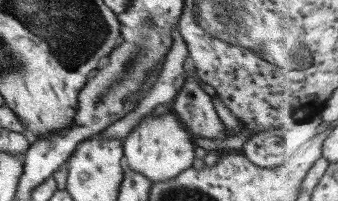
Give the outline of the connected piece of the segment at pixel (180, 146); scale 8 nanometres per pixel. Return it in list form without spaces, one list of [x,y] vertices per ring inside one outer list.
[[[148,113],[122,139],[123,167],[141,173],[152,184],[172,179],[192,165],[196,146],[193,139],[172,113],[166,115]]]

